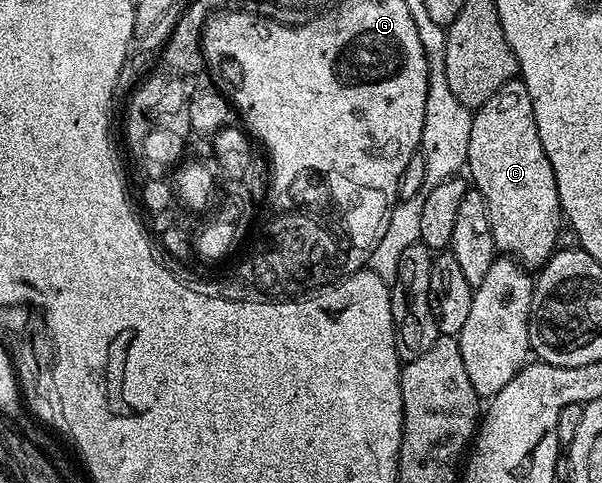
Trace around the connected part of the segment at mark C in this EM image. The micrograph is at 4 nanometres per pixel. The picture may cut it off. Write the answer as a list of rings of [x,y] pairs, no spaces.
[[[513,80],[502,84],[502,88],[498,88],[498,92],[494,92],[494,96],[490,96],[490,100],[486,100],[486,104],[473,113],[466,170],[472,173],[471,185],[486,200],[490,232],[494,236],[497,251],[515,258],[525,268],[543,266],[558,249],[556,241],[560,238],[562,211],[554,168],[546,156],[546,148],[542,148],[534,120],[534,108],[523,81]]]

